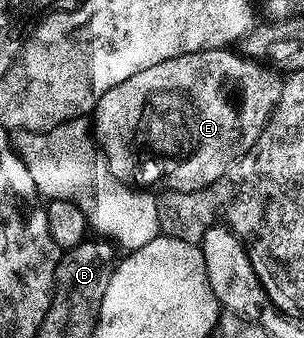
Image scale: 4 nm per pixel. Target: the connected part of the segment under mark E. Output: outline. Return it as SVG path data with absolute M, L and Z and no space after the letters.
M222 47L219 49L200 49L187 55L179 55L175 59L167 59L163 63L155 63L155 67L147 67L147 71L139 71L131 75L131 79L123 79L119 87L111 87L100 99L91 114L91 133L95 138L98 149L107 159L115 179L119 179L124 185L134 187L144 187L146 190L179 191L180 193L190 193L196 189L207 187L219 179L233 168L234 163L241 158L259 139L263 127L268 123L269 117L273 114L273 108L279 103L283 77L278 70L266 67L260 61L254 61L251 57L246 57L244 53L233 47Z

